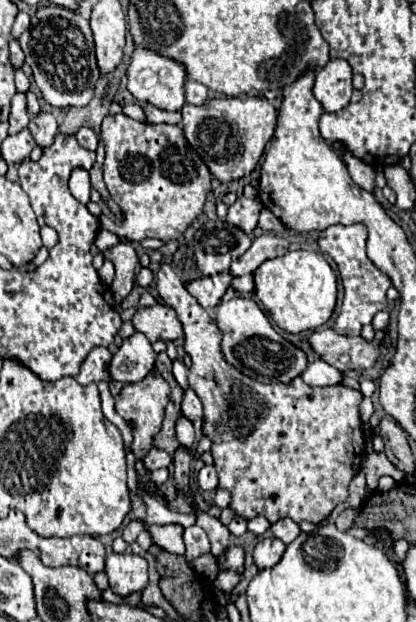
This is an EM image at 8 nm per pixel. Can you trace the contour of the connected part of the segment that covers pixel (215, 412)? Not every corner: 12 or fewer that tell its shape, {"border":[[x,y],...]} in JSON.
{"border":[[166,262],[220,488],[246,520],[326,520],[362,394],[250,380]]}

